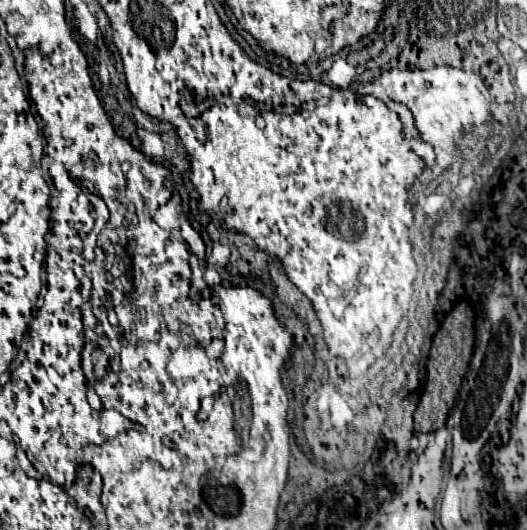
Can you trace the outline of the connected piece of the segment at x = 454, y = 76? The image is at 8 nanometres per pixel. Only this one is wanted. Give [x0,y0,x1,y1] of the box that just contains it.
[388,67,492,153]

